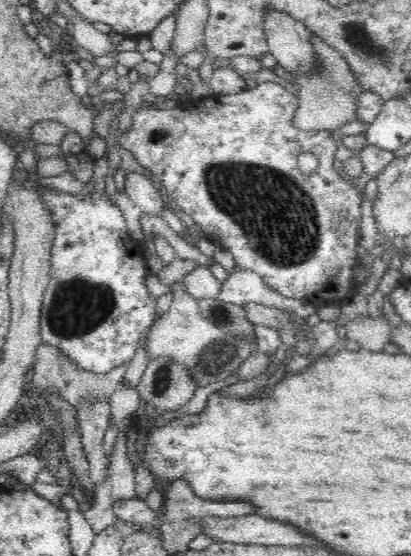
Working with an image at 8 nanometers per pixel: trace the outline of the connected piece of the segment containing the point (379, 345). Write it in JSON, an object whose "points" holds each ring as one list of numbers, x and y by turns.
{"points":[[370,315,360,316,352,322,348,322,344,326,347,332,347,338,345,340,354,340,361,345,361,349,364,351,369,351,372,353,382,353,388,342,390,342,390,332,392,332,392,327,388,323,384,315,382,317,371,317]]}

